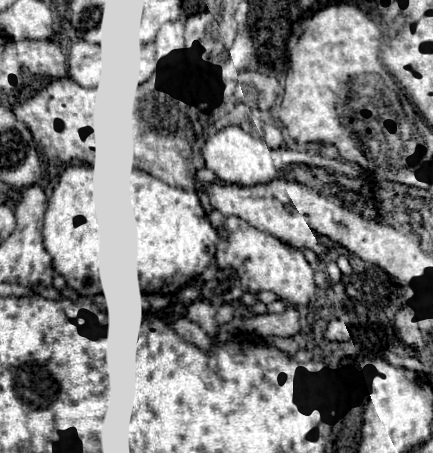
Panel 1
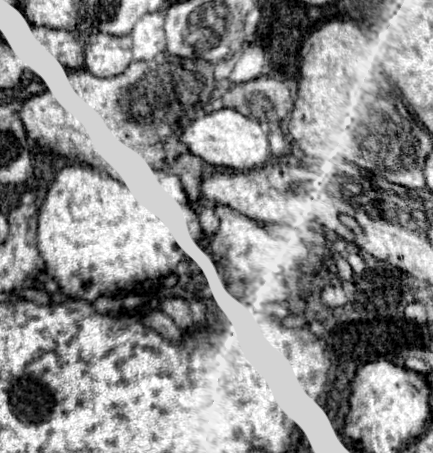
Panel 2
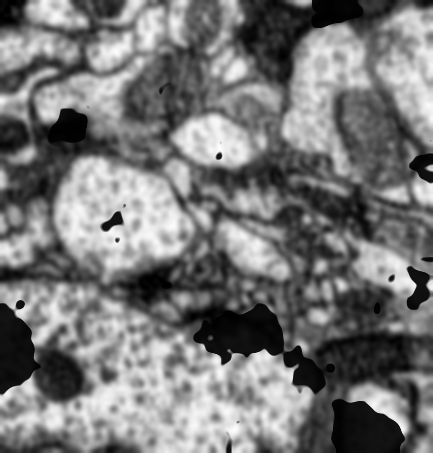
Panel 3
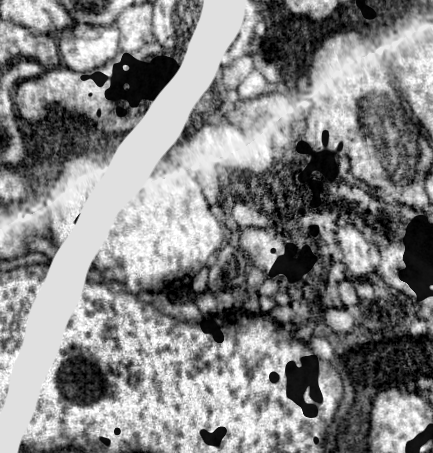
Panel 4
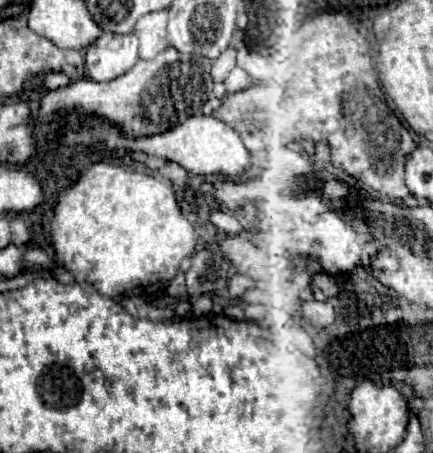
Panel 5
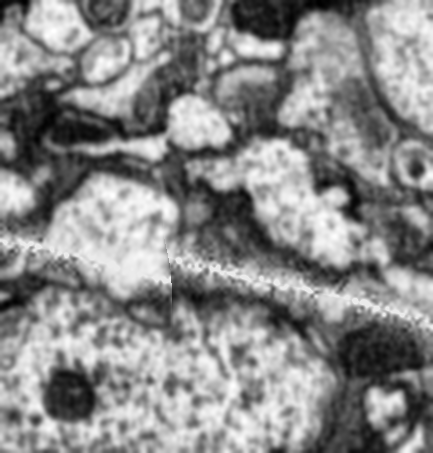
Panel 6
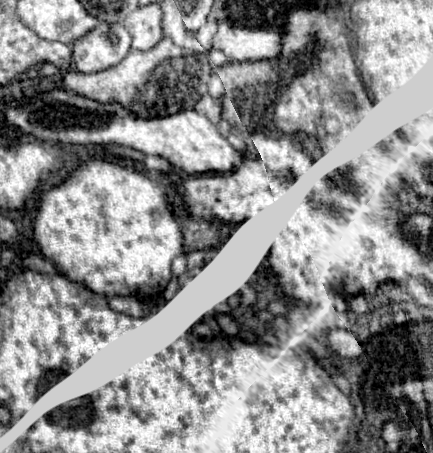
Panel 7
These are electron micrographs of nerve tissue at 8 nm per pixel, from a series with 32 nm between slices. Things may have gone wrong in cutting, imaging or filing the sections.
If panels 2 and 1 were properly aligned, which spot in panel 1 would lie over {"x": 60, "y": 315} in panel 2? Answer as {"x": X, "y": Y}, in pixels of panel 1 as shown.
{"x": 64, "y": 308}

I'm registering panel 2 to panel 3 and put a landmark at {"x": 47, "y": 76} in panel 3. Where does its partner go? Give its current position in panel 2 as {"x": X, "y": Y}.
{"x": 36, "y": 91}

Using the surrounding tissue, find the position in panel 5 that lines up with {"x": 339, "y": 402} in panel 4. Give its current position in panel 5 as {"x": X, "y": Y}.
{"x": 315, "y": 393}

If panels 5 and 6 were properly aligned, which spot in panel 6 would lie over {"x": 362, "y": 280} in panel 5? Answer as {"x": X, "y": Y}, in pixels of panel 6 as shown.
{"x": 352, "y": 274}

